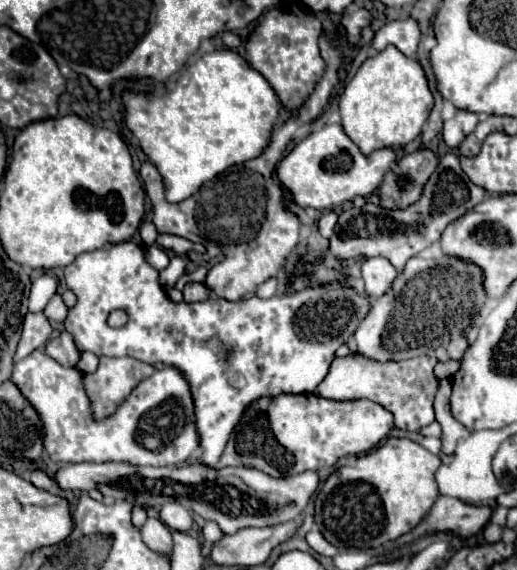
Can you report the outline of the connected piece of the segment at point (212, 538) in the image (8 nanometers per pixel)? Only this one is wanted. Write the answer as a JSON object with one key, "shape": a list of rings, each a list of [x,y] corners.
{"shape":[[[207,521],[203,527],[203,537],[205,537],[205,545],[211,547],[213,543],[217,543],[223,537],[223,531],[219,529],[219,525],[215,521]]]}

